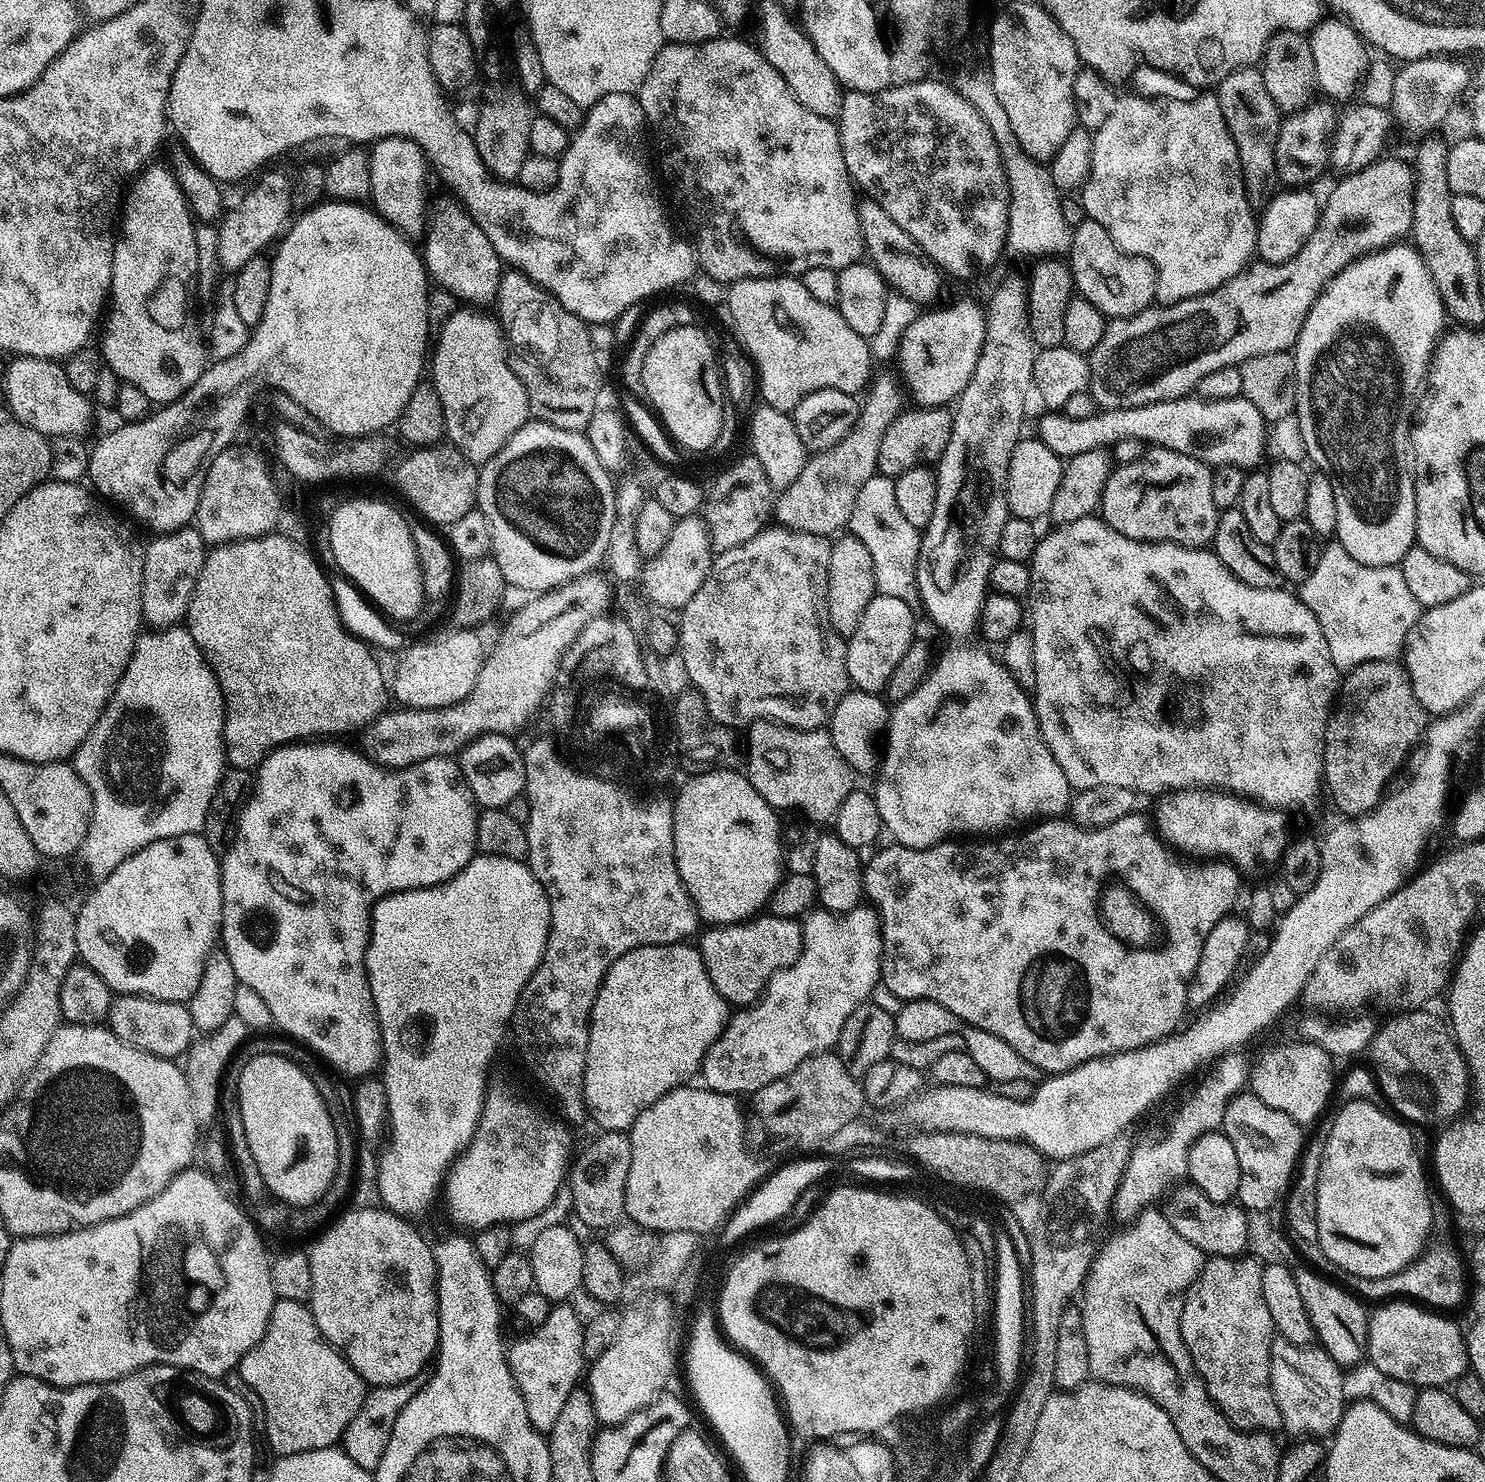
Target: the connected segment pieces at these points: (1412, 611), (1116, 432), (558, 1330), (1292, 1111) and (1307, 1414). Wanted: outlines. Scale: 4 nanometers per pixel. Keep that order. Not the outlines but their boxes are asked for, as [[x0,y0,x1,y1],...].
[[1298,542,1422,674],[1038,398,1270,470],[506,1302,586,1434],[1250,1038,1334,1126],[1270,1339,1346,1438]]

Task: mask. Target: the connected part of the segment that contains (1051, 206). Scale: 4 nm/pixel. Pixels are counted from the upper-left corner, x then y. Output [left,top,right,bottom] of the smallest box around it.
[1007,175,1072,258]

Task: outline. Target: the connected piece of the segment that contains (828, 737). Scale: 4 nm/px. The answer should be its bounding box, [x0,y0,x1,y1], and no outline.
[748,720,854,822]

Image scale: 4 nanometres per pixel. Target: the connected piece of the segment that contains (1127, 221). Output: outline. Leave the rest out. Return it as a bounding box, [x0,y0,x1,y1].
[1078,94,1258,305]

